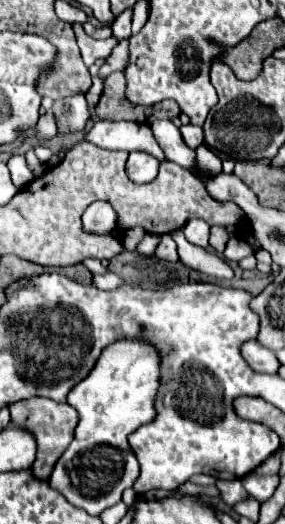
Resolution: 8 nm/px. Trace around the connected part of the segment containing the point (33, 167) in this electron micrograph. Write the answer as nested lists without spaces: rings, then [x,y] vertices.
[[[33,150],[29,151],[25,157],[34,178],[38,178],[38,176],[41,176],[45,172],[45,168],[42,168],[44,163],[38,160]]]

